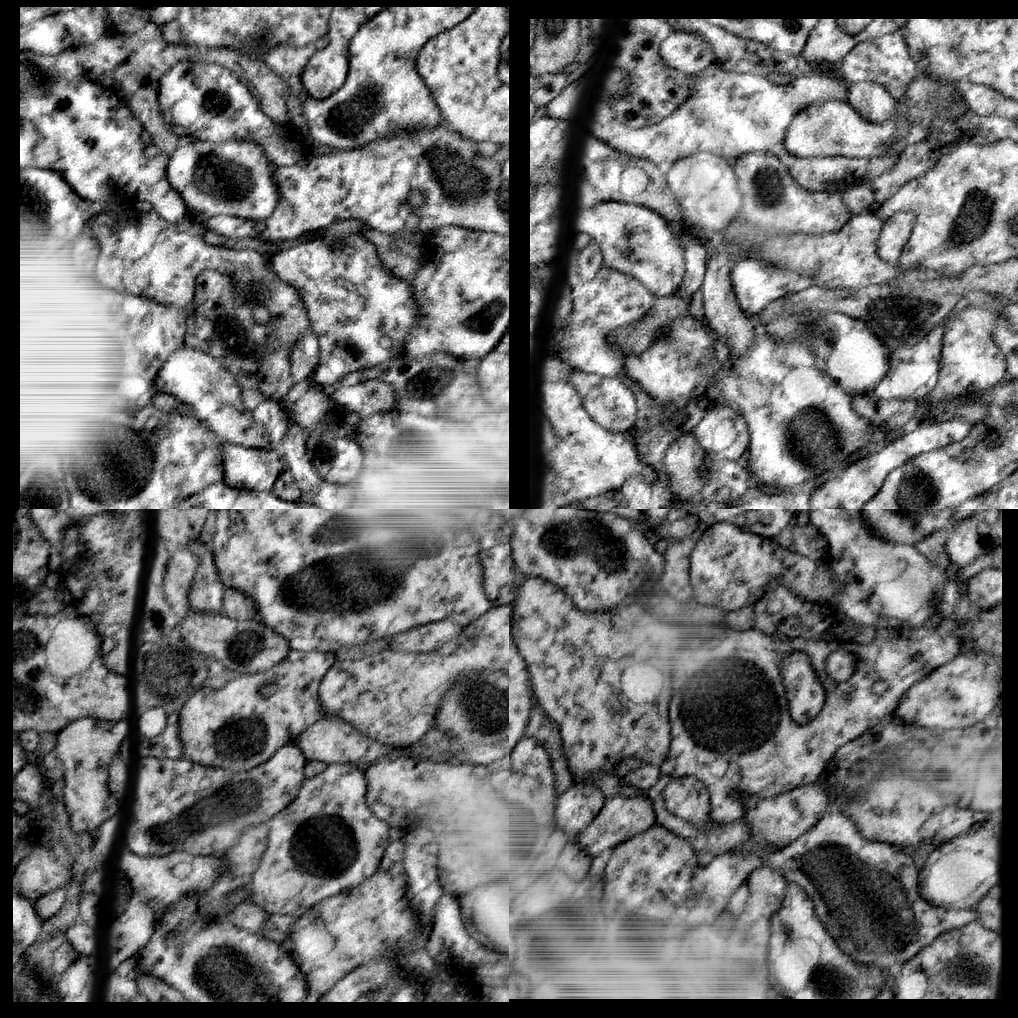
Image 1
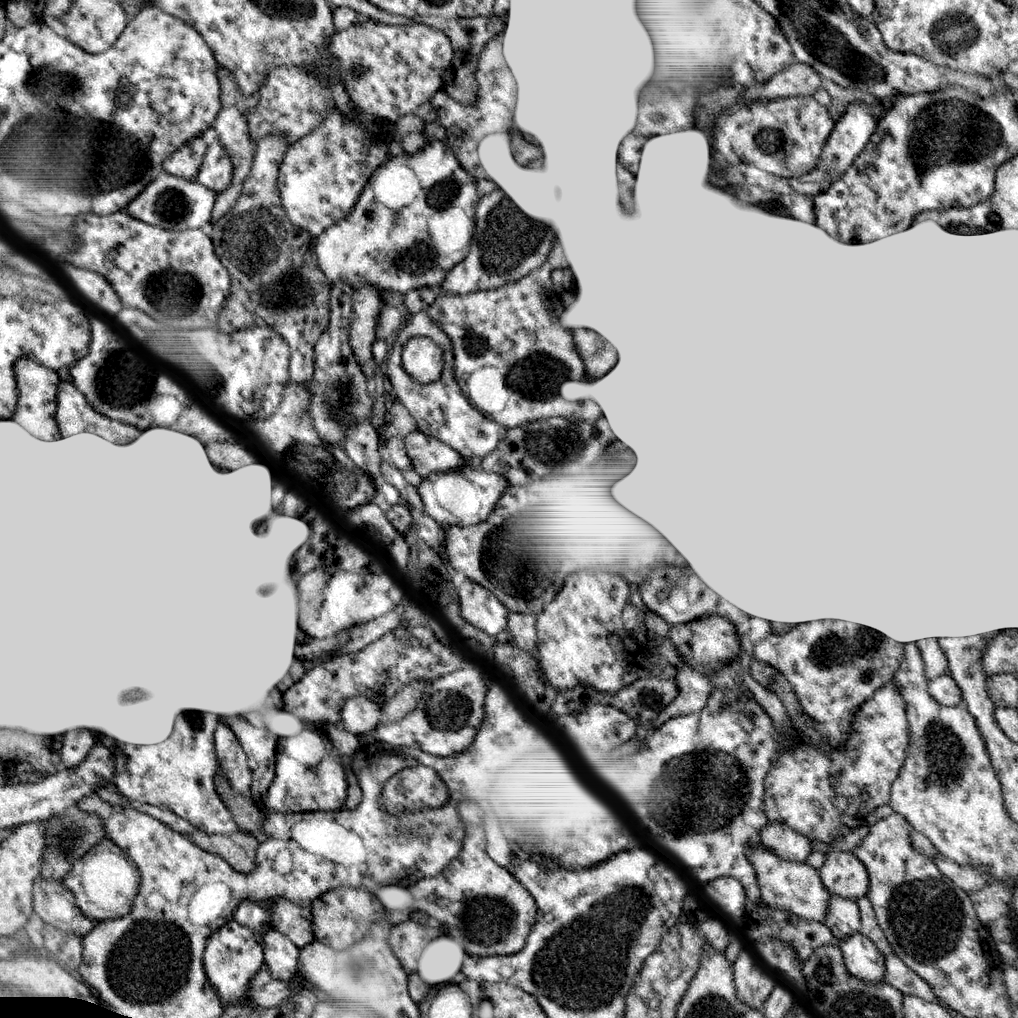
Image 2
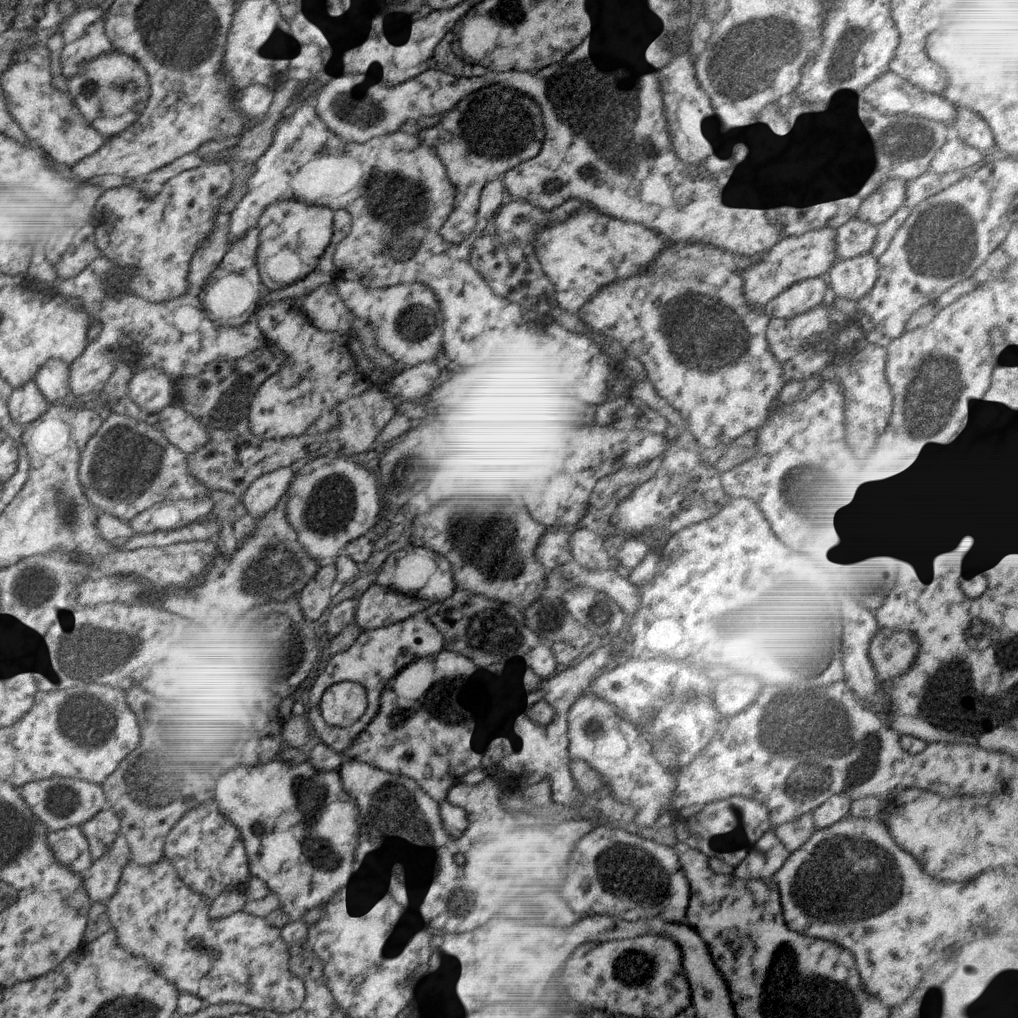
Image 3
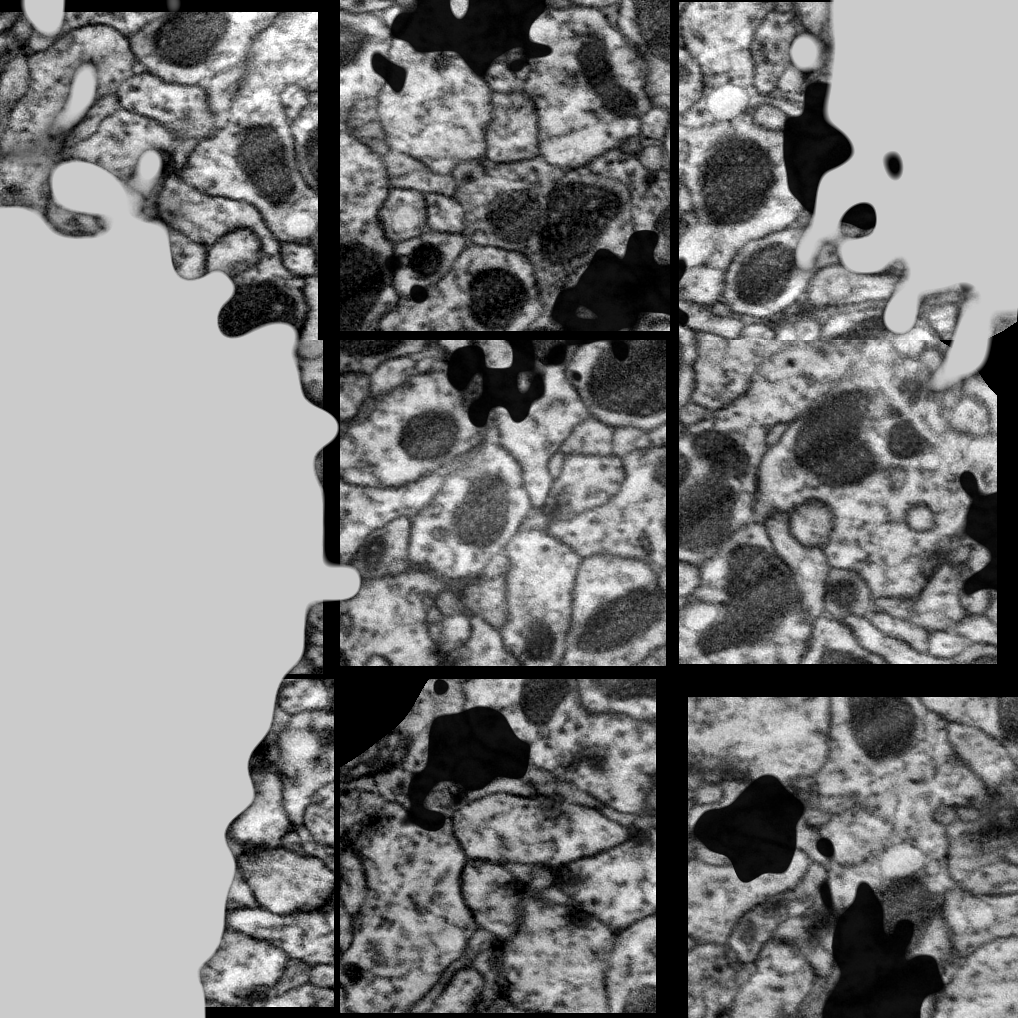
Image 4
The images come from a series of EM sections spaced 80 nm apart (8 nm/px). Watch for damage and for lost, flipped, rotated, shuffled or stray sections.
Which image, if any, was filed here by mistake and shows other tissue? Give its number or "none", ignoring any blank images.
none

